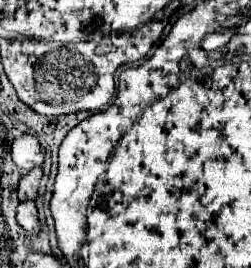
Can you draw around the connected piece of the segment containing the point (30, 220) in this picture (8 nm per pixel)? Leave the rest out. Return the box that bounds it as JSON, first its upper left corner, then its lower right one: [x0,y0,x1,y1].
[17,201,41,237]

